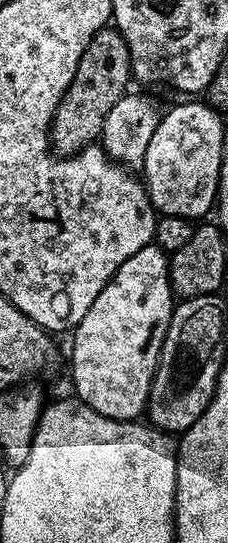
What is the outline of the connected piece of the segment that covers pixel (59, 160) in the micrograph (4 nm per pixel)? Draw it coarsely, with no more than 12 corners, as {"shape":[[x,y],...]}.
{"shape":[[98,30],[47,117],[48,161],[96,149],[105,116],[128,93],[129,48]]}

